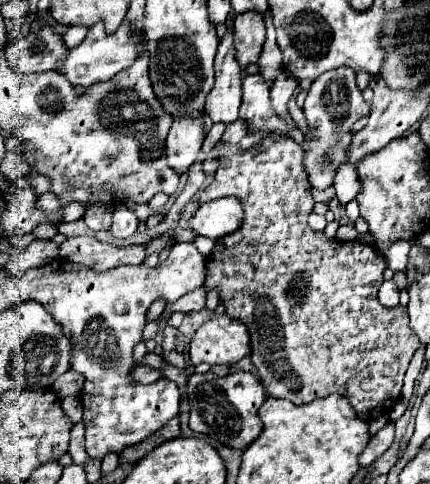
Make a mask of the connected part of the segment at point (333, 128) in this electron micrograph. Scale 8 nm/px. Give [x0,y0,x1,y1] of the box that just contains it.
[304,66,370,188]

